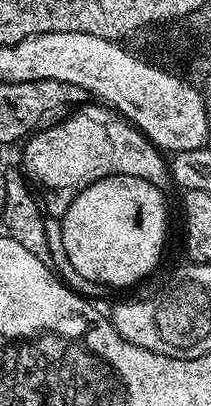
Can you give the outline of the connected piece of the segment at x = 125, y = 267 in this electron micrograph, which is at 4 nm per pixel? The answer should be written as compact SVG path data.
M111 175L82 189L60 219L70 264L97 285L128 287L146 278L164 255L164 238L168 235L164 195L150 181L129 175Z

